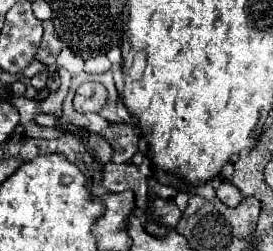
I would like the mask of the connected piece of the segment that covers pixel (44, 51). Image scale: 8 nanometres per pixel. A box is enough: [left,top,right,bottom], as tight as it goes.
[37,21,61,69]

